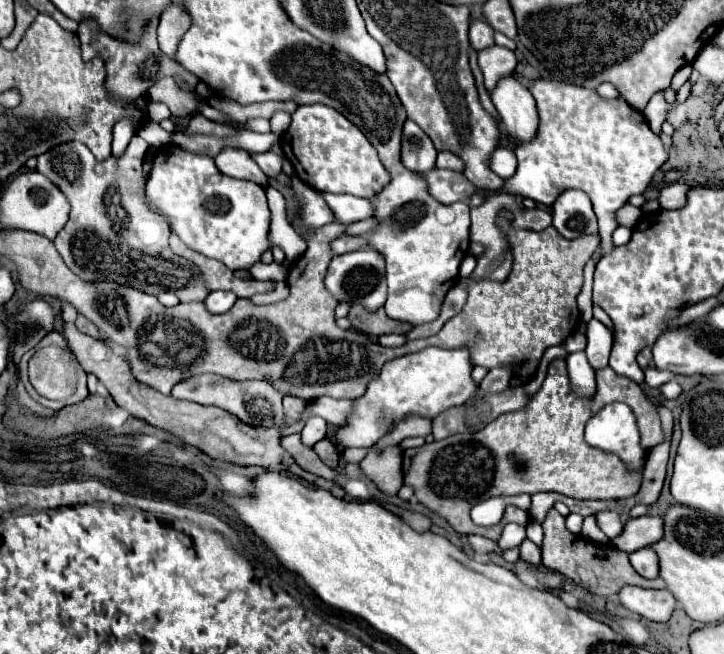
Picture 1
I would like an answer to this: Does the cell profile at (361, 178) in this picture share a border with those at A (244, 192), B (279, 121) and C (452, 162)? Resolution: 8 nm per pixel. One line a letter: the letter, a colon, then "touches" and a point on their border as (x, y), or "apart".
A: apart
B: touches (288, 124)
C: apart

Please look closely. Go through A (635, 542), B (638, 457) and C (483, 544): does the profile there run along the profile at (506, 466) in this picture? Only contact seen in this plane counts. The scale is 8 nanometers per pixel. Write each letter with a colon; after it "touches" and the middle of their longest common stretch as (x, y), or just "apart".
A: apart
B: touches (613, 451)
C: touches (482, 536)

